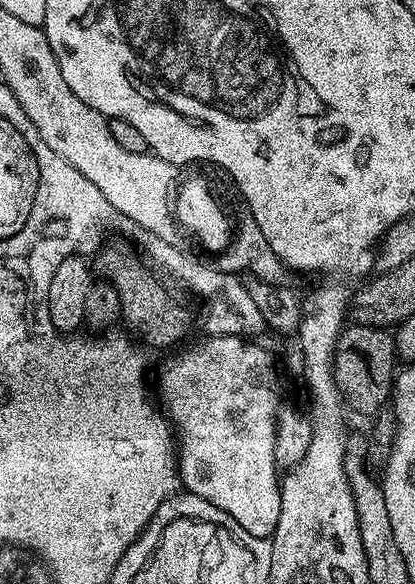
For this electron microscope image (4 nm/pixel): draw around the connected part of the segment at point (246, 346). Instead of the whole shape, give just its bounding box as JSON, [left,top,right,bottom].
[154,334,282,539]

